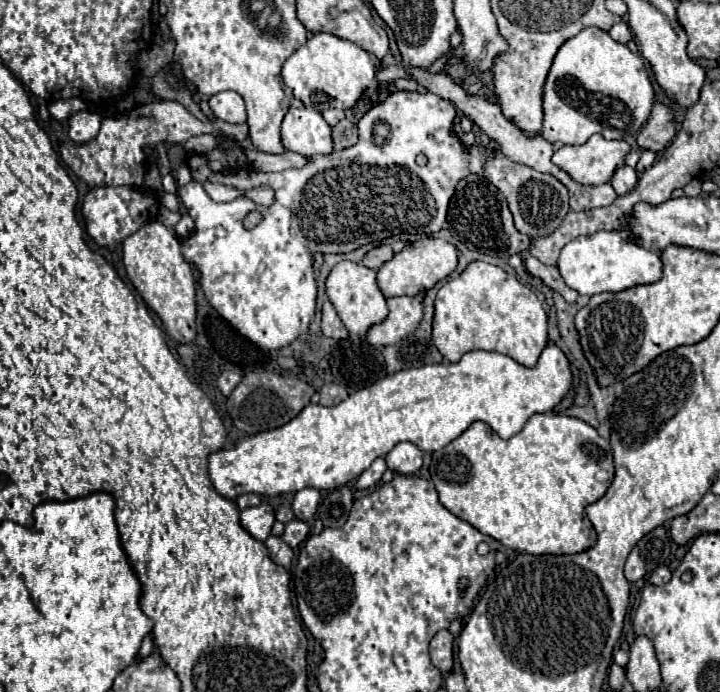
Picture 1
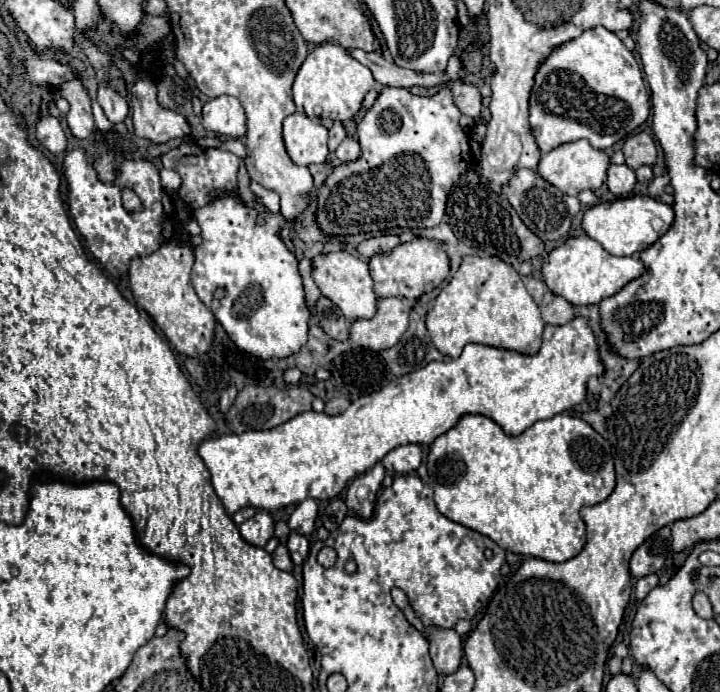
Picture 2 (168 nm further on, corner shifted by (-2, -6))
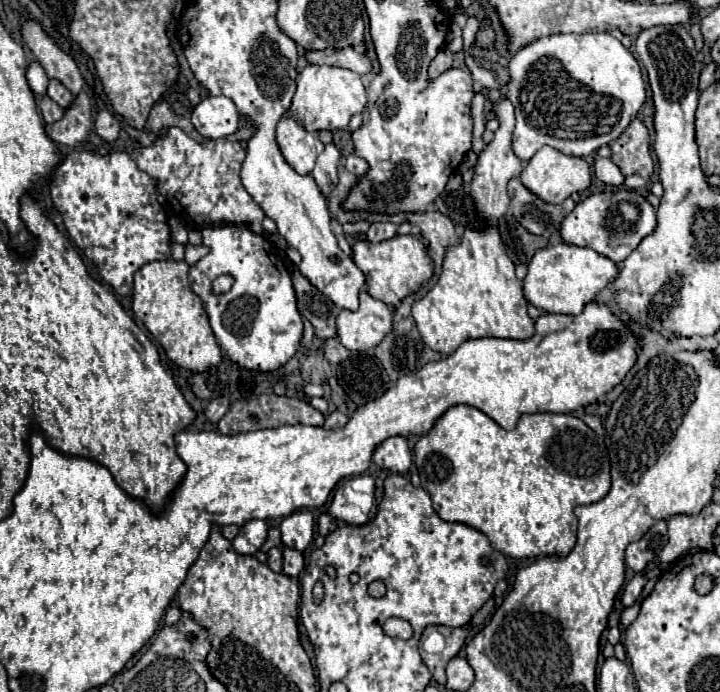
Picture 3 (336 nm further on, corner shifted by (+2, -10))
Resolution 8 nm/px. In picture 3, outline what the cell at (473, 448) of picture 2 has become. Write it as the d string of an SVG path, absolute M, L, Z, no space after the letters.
M451 406L437 422L435 426L417 440L415 444L415 466L419 470L419 478L421 478L421 486L431 494L433 500L433 508L439 514L441 520L445 522L461 522L467 524L479 532L483 532L493 550L511 556L511 558L537 558L537 556L567 556L571 552L571 548L575 546L577 540L577 518L573 514L575 506L579 504L593 504L599 502L611 488L611 476L609 476L609 454L607 448L603 446L603 442L597 438L597 434L579 418L571 416L571 414L525 414L521 416L519 424L515 430L503 430L499 424L495 424L487 414L483 414L481 410L473 408L473 406Z

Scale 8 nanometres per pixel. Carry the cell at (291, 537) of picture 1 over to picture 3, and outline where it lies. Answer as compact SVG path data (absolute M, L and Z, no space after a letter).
M283 548L283 572L287 576L293 576L293 578L301 576L303 566L305 566L305 562L303 562L303 554L299 550Z

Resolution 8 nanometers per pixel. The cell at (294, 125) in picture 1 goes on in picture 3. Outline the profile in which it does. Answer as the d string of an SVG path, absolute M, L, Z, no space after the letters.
M293 118L279 120L277 144L287 164L299 174L311 174L317 156L323 152L323 142Z

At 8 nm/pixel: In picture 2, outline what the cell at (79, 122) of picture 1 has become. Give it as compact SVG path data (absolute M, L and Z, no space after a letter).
M73 76L71 80L65 80L63 84L59 84L59 94L67 98L67 102L71 104L67 122L69 122L73 136L87 138L95 130L95 122L91 114L91 96L85 84L81 82L81 78Z

